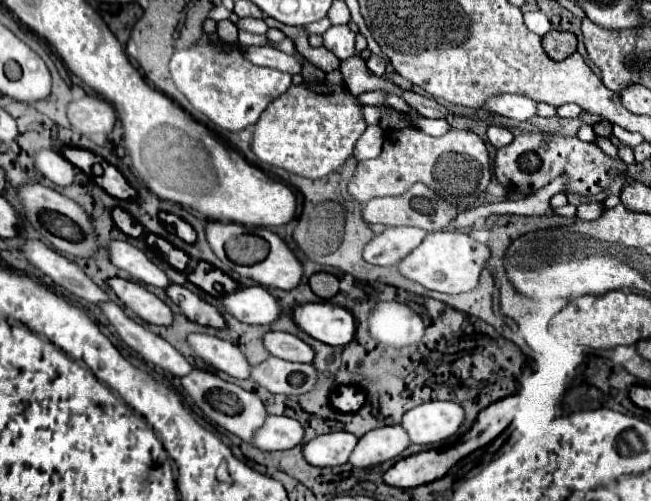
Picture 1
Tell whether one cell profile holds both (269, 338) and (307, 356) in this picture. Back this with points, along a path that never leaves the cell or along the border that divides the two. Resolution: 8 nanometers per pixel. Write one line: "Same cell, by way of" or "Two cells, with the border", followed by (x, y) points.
Same cell, by way of (286, 352)

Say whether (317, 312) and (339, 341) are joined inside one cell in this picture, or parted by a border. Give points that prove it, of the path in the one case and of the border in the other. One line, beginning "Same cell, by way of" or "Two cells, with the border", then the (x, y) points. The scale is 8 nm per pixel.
Same cell, by way of (330, 326)

